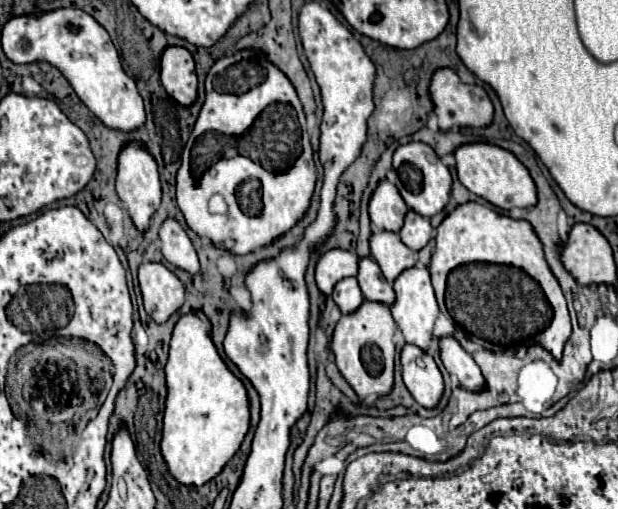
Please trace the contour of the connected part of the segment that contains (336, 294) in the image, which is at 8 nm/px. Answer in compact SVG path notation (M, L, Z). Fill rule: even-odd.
M345 277L333 289L333 301L341 309L341 313L353 313L363 303L363 293L355 277Z

